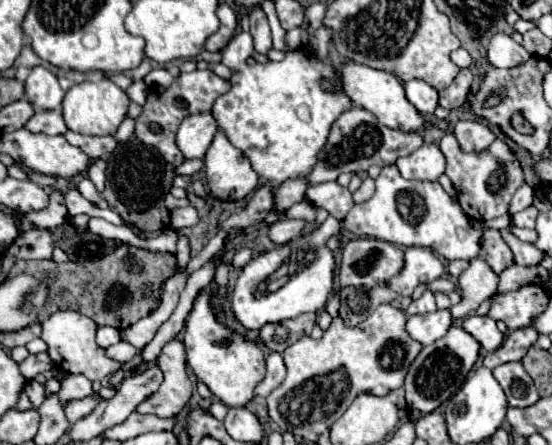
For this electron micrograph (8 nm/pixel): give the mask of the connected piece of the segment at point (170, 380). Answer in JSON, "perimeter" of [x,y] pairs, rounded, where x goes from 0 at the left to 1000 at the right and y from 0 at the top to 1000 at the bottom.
{"perimeter":[[[308,764],[290,800],[286,822],[297,836],[297,858],[286,881],[250,912],[254,930],[283,930],[290,939],[322,930],[348,894],[348,858],[337,836],[337,791],[326,764]]]}

